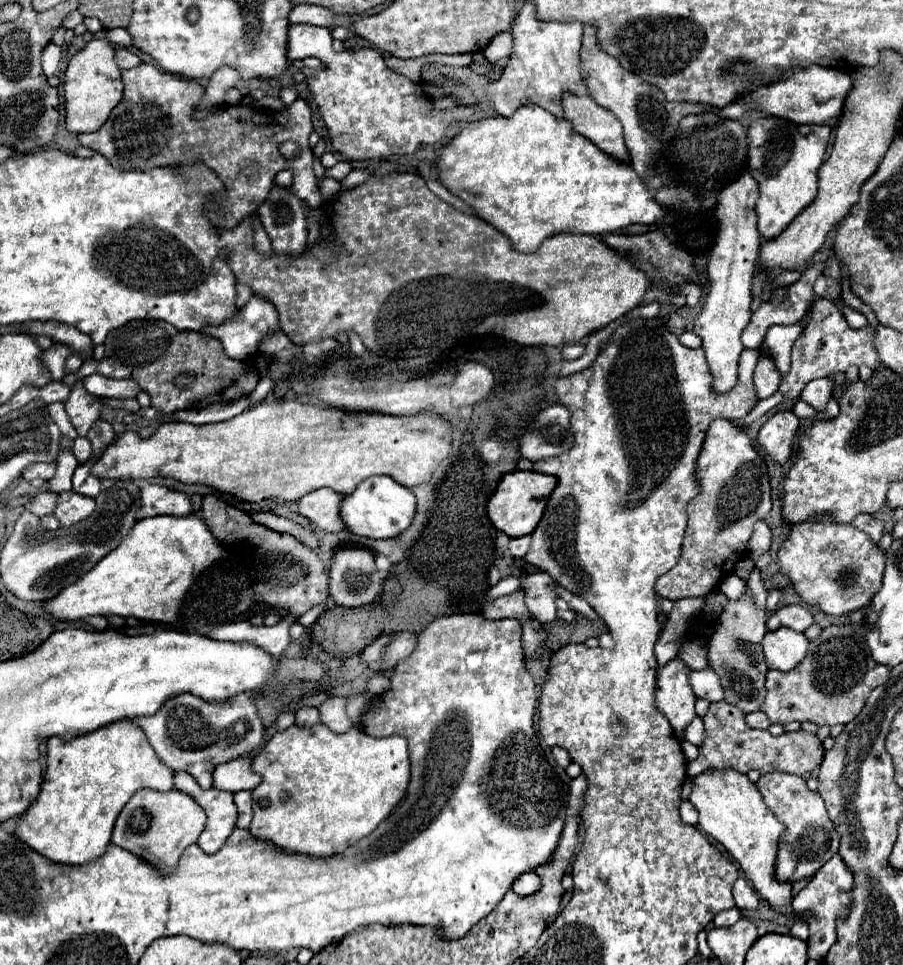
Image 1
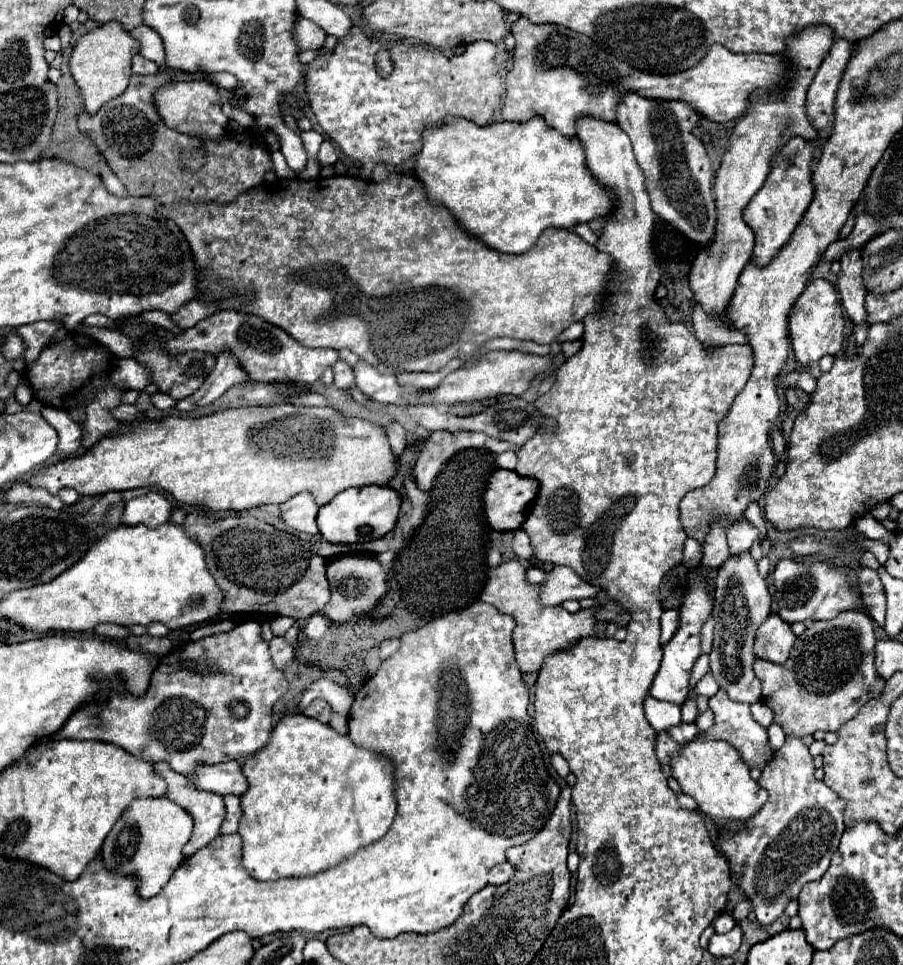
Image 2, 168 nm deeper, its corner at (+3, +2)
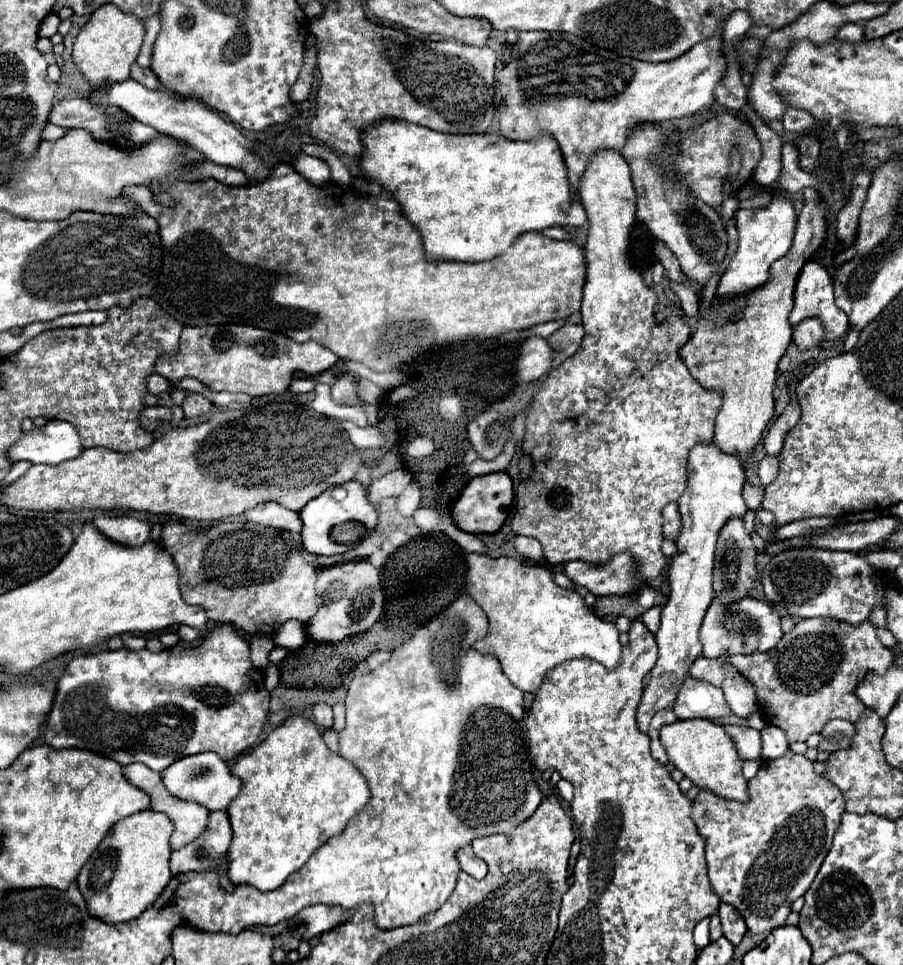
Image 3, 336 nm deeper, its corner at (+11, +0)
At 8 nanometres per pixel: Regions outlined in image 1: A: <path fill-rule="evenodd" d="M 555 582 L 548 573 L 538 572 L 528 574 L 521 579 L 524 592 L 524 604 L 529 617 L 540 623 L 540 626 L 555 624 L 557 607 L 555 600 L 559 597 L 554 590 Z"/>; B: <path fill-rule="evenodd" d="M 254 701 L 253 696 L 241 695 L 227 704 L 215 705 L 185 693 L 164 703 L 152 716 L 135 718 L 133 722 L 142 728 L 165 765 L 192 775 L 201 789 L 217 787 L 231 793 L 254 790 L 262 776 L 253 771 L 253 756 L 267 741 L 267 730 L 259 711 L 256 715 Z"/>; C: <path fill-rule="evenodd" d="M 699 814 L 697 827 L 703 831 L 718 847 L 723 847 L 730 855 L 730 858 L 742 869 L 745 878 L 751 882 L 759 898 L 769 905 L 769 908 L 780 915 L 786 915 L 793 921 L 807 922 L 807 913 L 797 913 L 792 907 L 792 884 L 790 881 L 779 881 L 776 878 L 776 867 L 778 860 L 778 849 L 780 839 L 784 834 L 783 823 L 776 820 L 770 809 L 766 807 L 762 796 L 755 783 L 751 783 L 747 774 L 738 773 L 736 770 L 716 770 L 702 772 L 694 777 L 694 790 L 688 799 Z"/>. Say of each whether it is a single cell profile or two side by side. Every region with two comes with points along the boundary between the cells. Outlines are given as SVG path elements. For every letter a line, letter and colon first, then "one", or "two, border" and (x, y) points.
A: one
B: two, border (253, 754), (245, 752), (231, 760), (218, 764), (212, 771), (213, 786)
C: one

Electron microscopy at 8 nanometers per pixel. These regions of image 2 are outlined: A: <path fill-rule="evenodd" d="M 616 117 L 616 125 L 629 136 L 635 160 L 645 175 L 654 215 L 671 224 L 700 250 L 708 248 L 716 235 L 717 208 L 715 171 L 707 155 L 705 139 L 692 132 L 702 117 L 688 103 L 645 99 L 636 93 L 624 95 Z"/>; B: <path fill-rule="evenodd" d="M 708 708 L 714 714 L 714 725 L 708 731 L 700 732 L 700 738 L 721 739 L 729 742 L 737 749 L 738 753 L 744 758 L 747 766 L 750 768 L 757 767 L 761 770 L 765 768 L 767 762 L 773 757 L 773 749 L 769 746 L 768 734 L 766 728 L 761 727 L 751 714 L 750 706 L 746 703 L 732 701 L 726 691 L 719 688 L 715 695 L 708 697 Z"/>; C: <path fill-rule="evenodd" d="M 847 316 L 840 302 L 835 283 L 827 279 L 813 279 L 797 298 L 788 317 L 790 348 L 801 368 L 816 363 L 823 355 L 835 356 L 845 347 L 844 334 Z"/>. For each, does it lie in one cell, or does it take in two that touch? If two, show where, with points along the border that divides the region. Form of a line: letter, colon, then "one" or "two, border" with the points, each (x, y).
A: one
B: one
C: one

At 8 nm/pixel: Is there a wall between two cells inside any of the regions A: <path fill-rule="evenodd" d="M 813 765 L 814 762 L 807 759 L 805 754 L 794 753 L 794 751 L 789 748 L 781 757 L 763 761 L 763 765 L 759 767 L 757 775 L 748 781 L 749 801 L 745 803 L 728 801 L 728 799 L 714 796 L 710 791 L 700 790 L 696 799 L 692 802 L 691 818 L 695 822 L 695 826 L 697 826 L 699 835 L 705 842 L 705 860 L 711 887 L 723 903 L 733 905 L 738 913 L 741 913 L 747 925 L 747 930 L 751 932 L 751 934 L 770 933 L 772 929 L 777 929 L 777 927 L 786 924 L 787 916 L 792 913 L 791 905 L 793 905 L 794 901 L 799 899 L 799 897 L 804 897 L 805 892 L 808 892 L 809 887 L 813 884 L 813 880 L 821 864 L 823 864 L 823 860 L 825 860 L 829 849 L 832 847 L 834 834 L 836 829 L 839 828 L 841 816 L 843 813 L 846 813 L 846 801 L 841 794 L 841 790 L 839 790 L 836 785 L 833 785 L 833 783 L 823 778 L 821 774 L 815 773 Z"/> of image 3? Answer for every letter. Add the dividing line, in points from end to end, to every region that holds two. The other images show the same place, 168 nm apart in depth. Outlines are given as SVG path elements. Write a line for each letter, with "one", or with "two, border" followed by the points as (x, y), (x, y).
A: one

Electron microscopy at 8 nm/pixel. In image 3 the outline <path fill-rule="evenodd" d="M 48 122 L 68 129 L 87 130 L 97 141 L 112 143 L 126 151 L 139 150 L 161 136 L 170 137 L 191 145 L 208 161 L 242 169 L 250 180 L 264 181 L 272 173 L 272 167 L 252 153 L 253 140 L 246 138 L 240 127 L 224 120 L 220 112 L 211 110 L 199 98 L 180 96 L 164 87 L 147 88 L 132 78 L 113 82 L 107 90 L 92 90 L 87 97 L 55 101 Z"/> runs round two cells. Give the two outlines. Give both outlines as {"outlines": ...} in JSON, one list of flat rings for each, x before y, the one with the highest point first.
{"outlines":[[[128,78,125,81,113,82,107,90,92,90,87,95,94,105,105,108,117,106,133,119,150,125,170,138,178,139,179,143,189,144,205,155,208,161,235,167,245,171,250,180,264,181,272,173,272,167,261,162,259,156,252,153,254,142,242,134,240,127,224,120,220,112,211,110,195,97,180,96,164,87,147,88,139,81]],[[87,97,66,98,66,100,57,100,52,106,48,122,52,125,66,127,68,129,79,128,87,130,97,141,106,144,114,144,119,149,134,151,148,145,151,140,156,140,161,136,168,138,168,134,162,134,150,125,140,123,124,113,117,106,106,106,105,108,94,105]]]}

